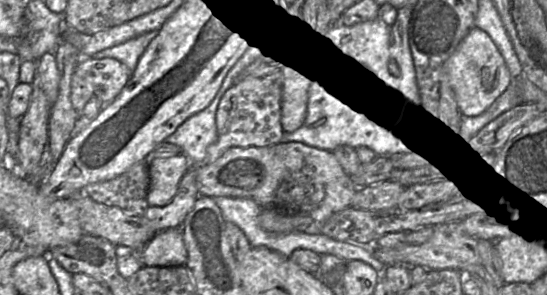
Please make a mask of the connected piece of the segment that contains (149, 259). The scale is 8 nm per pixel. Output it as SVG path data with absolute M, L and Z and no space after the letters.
M181 228L158 232L141 250L144 266L184 266L187 249Z

